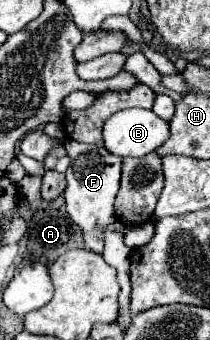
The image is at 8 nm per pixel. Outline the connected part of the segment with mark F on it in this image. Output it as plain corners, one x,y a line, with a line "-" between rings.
68,140
64,144
68,158
70,158
70,166
66,170
66,212
70,216
70,220
82,230
84,236
84,244
88,250
102,254
104,250
104,230
100,230
100,226
110,226
116,216
114,216
114,198
116,192
120,188
120,170
122,170
122,158
110,154
106,148
94,146
94,144
82,144
82,142
74,142

